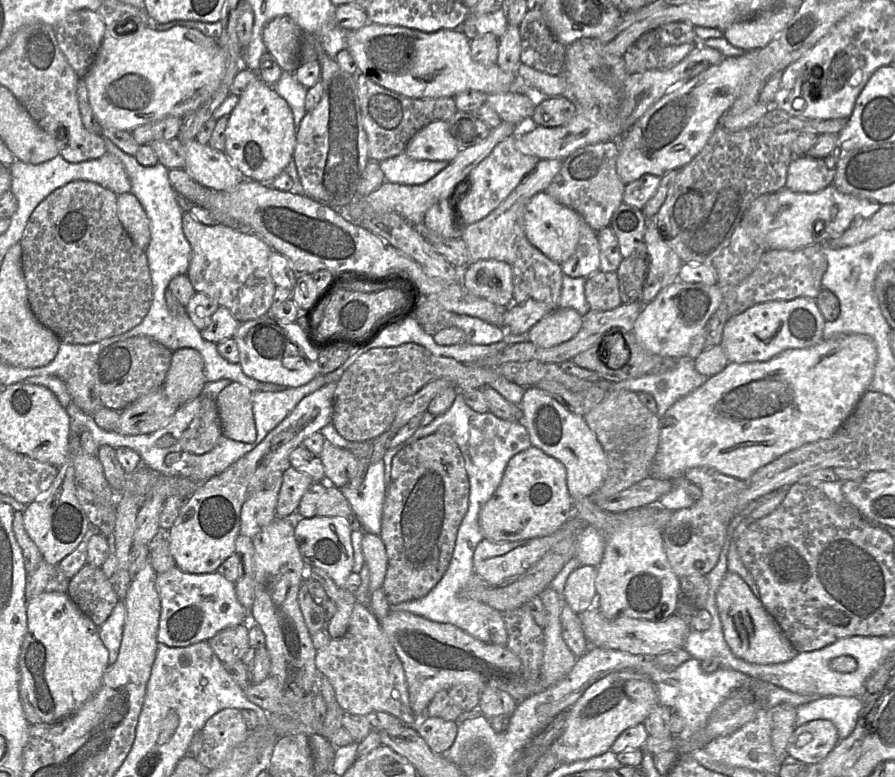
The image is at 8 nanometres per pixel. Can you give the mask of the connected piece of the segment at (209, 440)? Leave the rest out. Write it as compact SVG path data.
M199 395L200 407L182 434L181 448L197 455L211 451L222 434L221 421L215 398Z

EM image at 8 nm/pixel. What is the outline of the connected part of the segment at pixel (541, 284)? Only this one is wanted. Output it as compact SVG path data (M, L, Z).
M541 159L534 169L526 175L515 189L483 219L461 228L461 239L469 252L469 263L479 260L498 260L508 263L513 273L513 296L515 304L527 300L544 302L558 307L562 270L560 264L554 262L533 246L525 234L524 215L529 200L537 193L545 191L560 170L559 159Z

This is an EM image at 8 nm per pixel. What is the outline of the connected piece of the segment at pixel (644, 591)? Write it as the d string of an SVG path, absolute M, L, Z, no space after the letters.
M590 497L573 501L573 514L587 526L597 529L604 537L603 557L597 566L595 578L596 603L607 619L628 617L632 619L664 622L677 612L681 598L679 578L672 571L664 547L662 531L654 527L654 513L657 509L645 506L622 513L601 510Z

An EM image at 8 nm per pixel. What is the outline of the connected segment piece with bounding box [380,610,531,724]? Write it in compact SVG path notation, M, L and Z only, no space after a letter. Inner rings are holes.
M391 610L380 620L380 626L402 662L414 724L426 716L427 707L437 692L459 684L471 686L479 694L487 686L497 687L507 692L518 704L531 696L531 682L522 662L507 646L482 642L452 624L434 622L408 611Z

